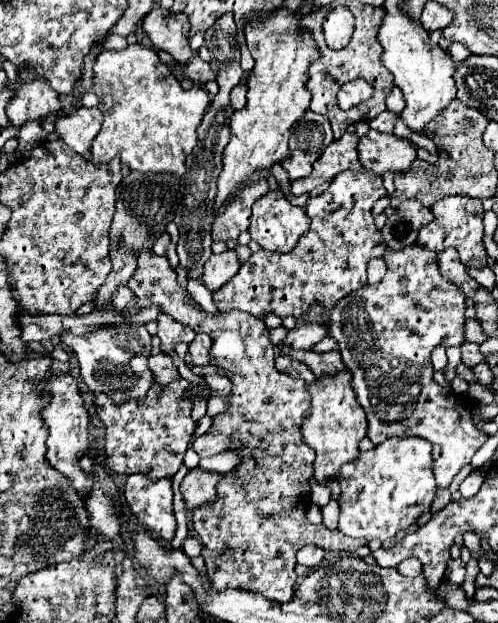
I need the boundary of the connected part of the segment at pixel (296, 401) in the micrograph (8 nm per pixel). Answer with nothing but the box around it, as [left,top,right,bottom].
[128,249,368,603]

